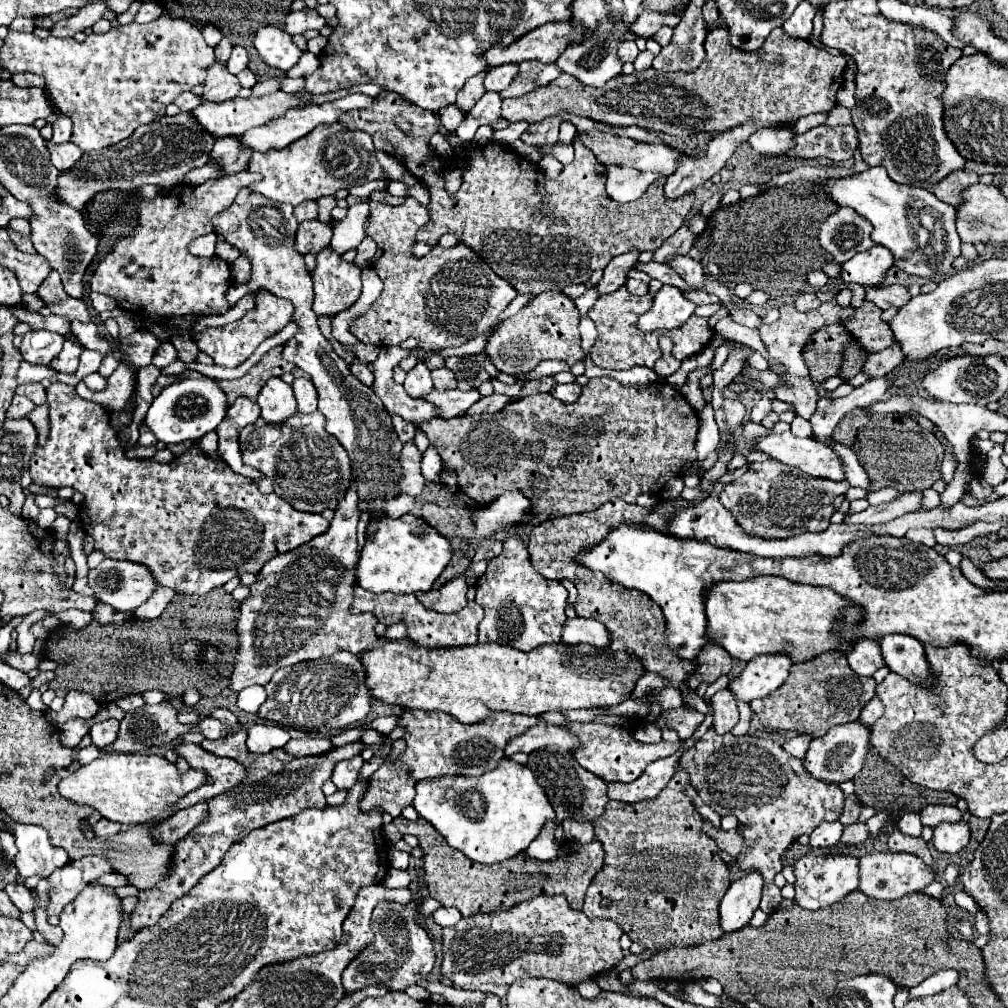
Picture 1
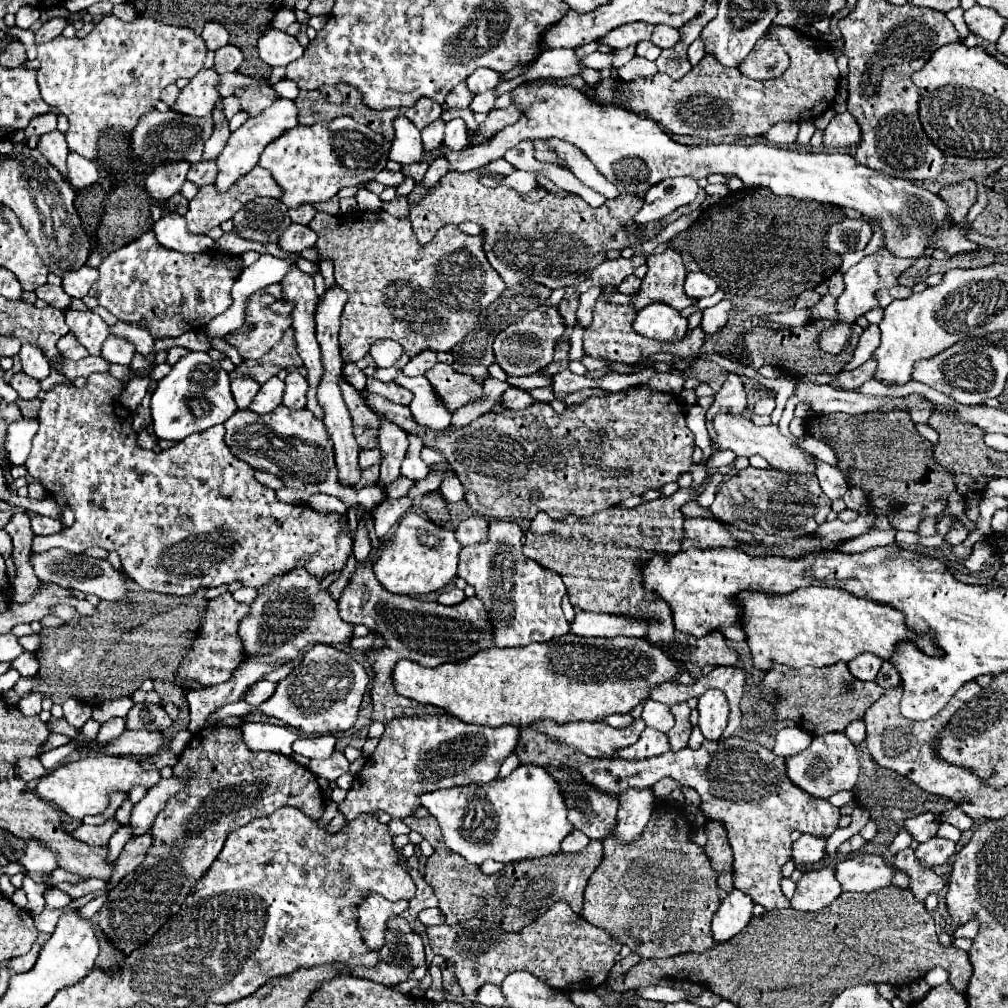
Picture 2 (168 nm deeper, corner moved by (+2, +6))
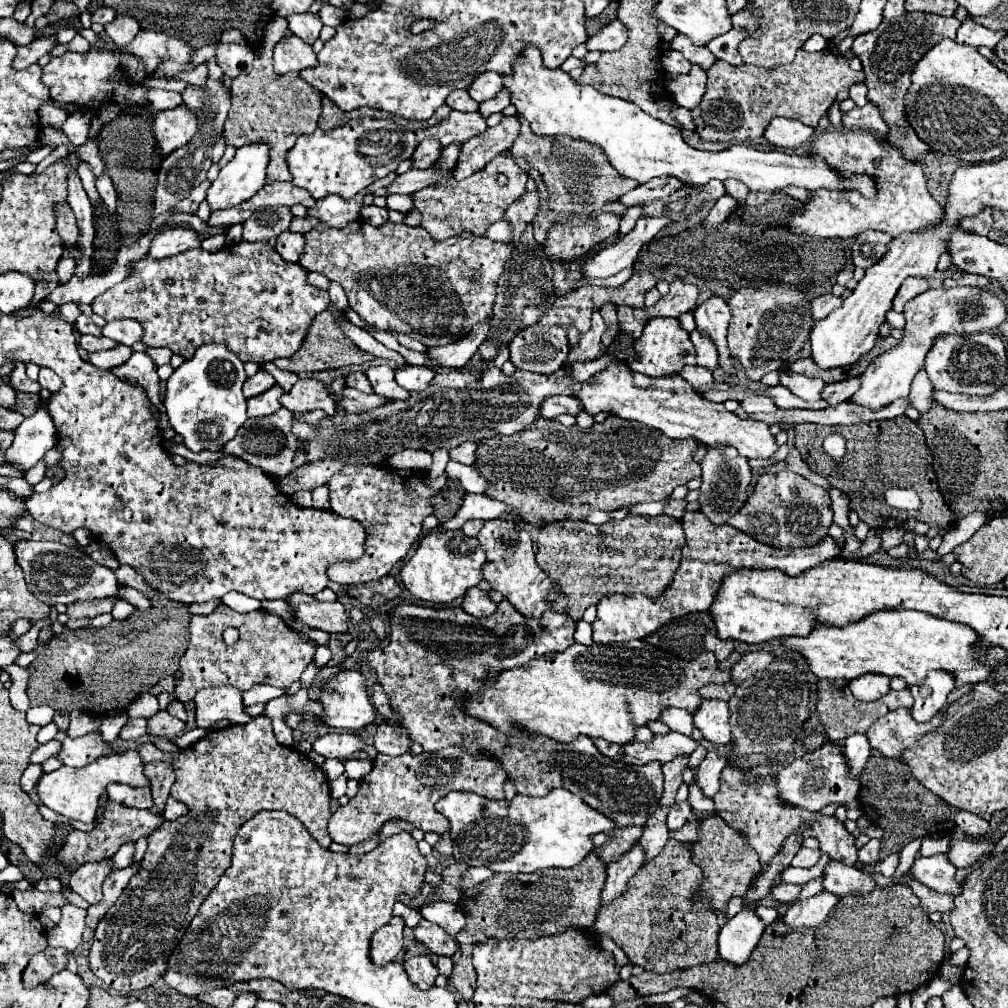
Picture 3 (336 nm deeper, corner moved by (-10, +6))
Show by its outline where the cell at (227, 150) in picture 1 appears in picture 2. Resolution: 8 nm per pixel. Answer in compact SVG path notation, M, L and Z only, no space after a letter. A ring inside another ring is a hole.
M202 160L202 162L196 162L190 166L190 172L188 172L188 180L196 182L198 186L204 186L204 184L212 184L214 182L214 176L218 176L216 170L216 160Z

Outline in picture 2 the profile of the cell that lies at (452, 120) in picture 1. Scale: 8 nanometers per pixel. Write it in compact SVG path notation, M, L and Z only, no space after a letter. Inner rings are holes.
M438 118L438 120L434 120L430 126L426 126L426 128L422 130L422 142L424 142L424 148L426 148L426 152L442 144L444 126L446 126L446 122L444 122L442 118Z

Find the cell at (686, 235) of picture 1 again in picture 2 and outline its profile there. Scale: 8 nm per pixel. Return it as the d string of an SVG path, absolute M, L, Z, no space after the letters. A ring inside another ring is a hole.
M668 246L663 253L650 254L648 274L642 280L634 308L642 310L650 302L666 302L678 310L696 306L696 300L690 300L684 294L685 275L682 255L676 248Z

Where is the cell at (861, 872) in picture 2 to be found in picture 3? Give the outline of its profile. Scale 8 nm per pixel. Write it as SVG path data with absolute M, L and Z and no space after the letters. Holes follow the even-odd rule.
M830 860L822 872L822 886L828 892L834 892L836 896L848 896L852 890L858 890L862 894L872 892L876 888L870 874L860 872L854 866L846 866L838 860Z

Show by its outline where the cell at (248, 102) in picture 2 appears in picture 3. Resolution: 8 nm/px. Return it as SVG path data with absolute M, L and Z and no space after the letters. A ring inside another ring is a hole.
M272 18L264 30L264 42L262 48L254 56L254 68L246 76L238 76L232 80L232 108L228 112L228 120L224 124L224 138L226 146L246 146L264 142L270 146L270 162L266 168L266 182L272 184L278 180L290 180L288 164L286 164L286 152L296 144L298 136L312 134L318 126L320 116L320 102L322 92L312 88L300 78L300 72L290 74L276 74L272 68L272 50L278 44L280 38L288 34L288 22L286 18Z

